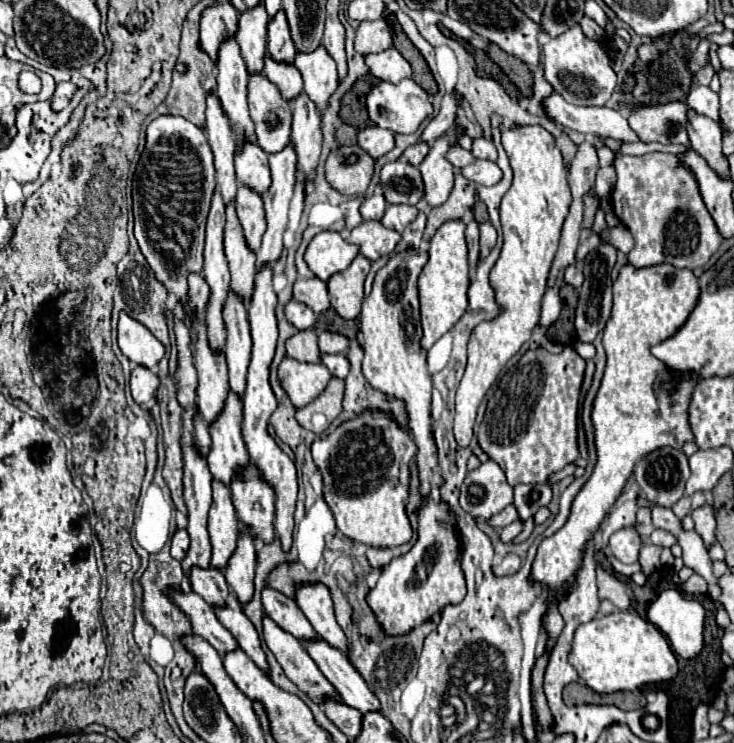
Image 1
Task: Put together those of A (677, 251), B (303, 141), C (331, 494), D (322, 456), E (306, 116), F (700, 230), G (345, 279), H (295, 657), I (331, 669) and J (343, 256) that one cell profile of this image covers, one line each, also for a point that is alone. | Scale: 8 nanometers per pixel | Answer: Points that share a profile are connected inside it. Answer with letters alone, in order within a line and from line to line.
A F
B E
C D
G
H
I
J

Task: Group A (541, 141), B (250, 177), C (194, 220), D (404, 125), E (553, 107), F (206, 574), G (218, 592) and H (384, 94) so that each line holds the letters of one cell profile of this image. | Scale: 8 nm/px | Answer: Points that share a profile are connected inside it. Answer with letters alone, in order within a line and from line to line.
A
B
C
D H
E
F G

